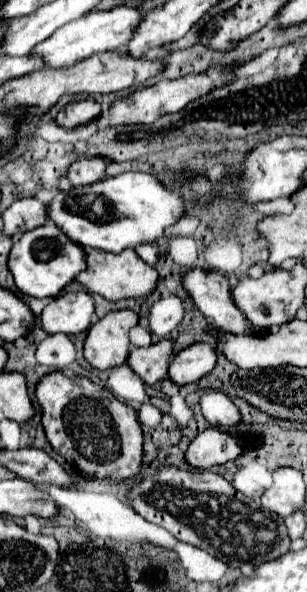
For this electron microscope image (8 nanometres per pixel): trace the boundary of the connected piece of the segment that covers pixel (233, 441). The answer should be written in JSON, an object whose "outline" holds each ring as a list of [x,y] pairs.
{"outline":[[[208,428],[188,444],[184,458],[192,468],[210,468],[234,460],[242,450],[242,440],[238,436]]]}

